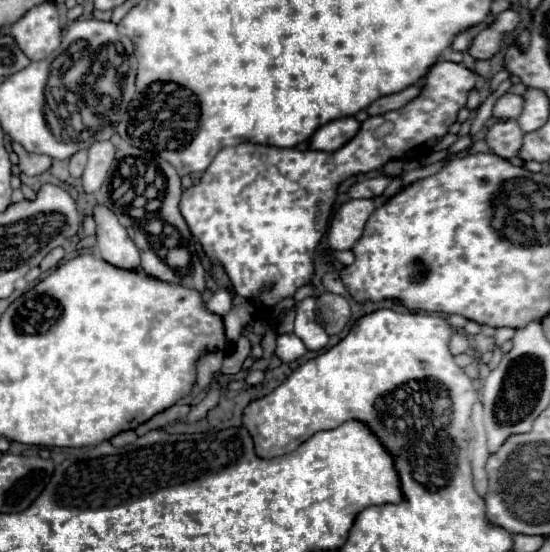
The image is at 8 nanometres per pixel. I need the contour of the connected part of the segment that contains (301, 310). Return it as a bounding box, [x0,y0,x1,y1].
[294,297,328,351]

